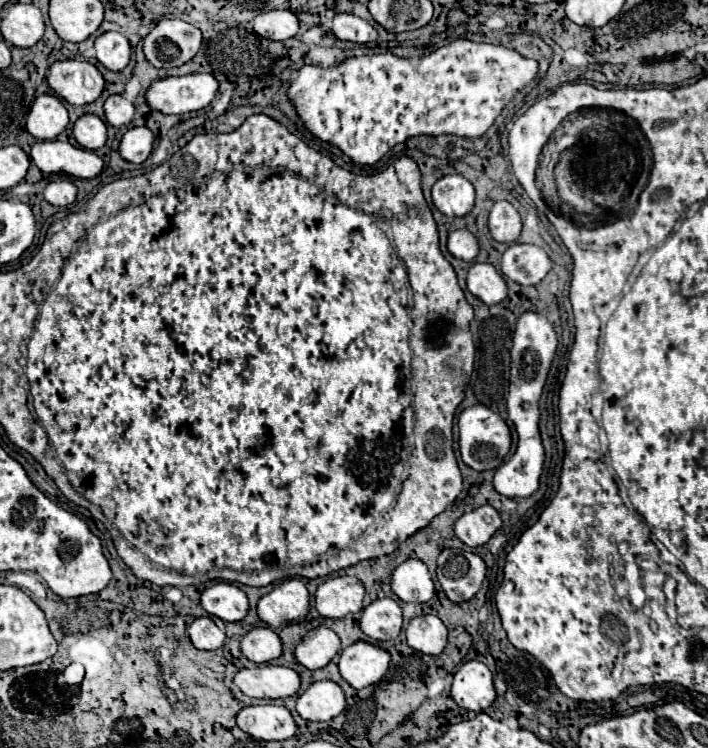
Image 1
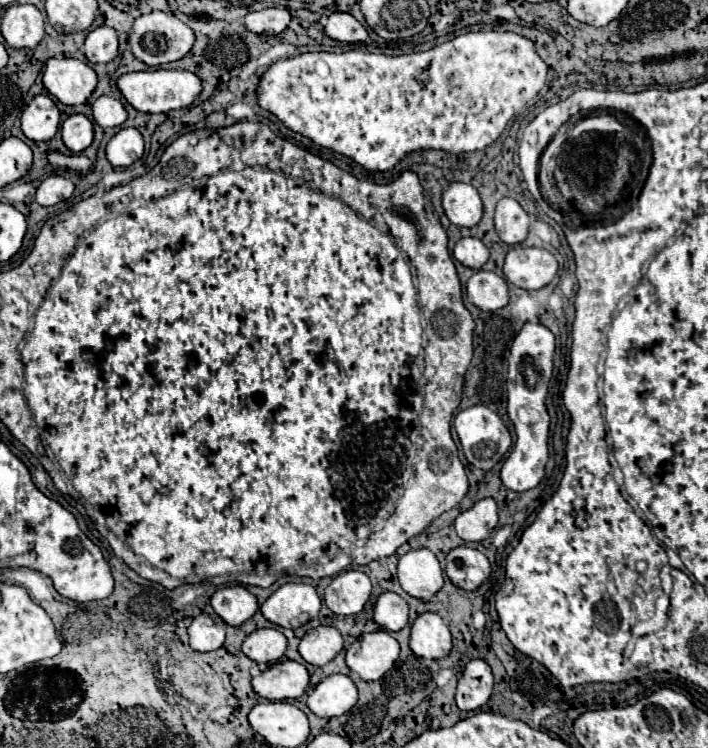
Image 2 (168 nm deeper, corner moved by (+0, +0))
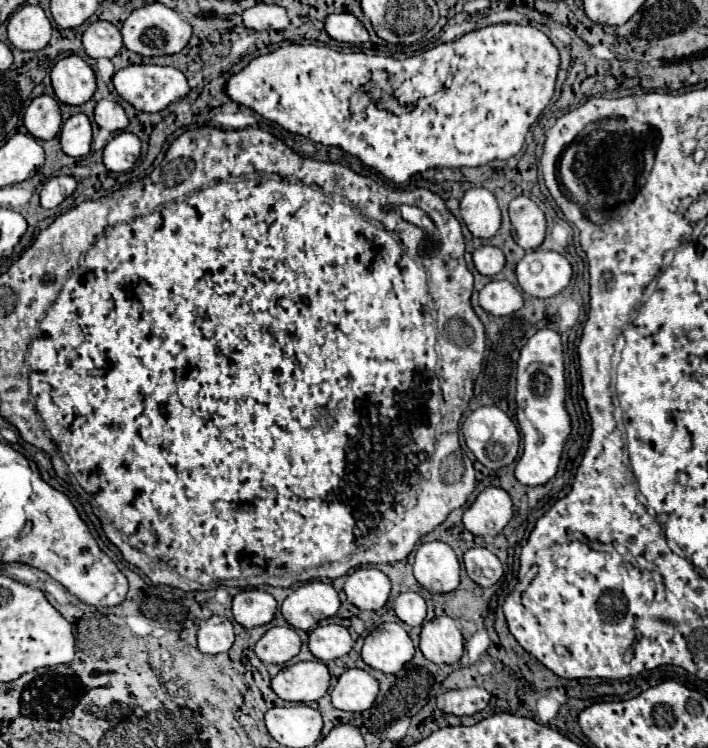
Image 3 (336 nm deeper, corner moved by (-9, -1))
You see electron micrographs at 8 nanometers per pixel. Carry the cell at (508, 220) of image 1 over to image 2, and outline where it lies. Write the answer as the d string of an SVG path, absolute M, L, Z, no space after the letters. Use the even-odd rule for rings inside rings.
M504 197L496 205L496 233L508 245L524 243L528 235L530 219L516 199Z

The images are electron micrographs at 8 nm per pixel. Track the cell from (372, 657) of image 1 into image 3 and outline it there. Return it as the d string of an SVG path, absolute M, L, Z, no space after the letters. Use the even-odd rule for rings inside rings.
M385 622L375 628L363 644L361 658L367 666L385 674L395 674L415 654L409 634L397 622Z

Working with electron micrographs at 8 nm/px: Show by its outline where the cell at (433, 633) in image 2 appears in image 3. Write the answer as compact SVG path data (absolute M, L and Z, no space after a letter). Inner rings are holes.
M437 616L423 624L421 644L423 656L435 664L459 662L463 654L463 636L457 620L449 616Z

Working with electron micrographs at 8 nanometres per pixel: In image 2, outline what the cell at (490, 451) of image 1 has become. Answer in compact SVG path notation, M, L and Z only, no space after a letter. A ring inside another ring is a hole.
M474 405L474 407L460 411L454 419L454 427L460 437L460 445L462 445L462 451L468 459L468 463L472 463L474 467L484 469L484 471L490 471L498 461L502 461L512 445L512 437L510 437L508 427L486 405Z

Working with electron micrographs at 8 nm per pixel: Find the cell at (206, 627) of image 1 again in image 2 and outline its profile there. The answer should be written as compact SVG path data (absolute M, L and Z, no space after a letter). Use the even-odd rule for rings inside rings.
M202 613L194 617L192 625L188 627L188 637L194 651L214 651L224 643L224 627L214 623L210 615Z

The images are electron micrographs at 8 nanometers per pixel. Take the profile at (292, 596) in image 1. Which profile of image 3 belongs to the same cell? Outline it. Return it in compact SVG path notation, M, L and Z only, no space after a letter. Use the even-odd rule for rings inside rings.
M307 582L289 594L281 604L283 618L299 630L311 630L317 622L337 614L341 602L331 584Z

